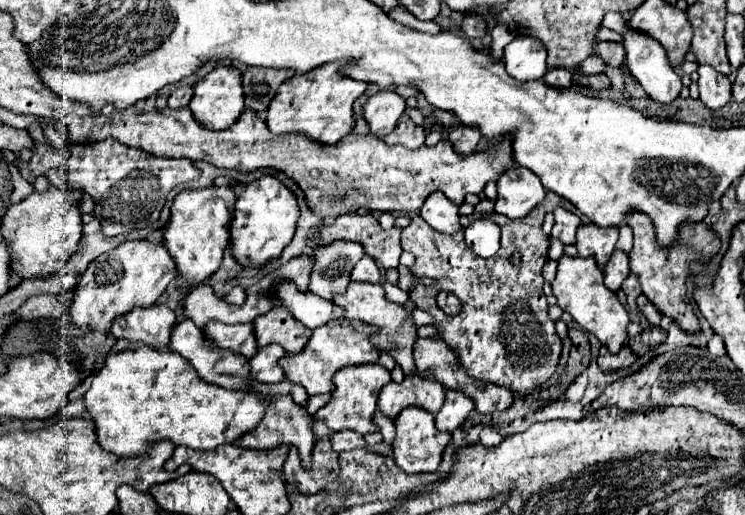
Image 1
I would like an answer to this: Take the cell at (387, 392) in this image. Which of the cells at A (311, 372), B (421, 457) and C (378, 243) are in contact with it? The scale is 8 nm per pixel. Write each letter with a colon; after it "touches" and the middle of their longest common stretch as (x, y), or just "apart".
A: apart
B: touches (413, 406)
C: apart

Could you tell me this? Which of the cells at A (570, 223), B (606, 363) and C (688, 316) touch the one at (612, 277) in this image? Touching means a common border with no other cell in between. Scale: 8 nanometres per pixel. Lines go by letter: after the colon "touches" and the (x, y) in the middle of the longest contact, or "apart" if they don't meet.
A: apart
B: apart
C: touches (628, 263)

